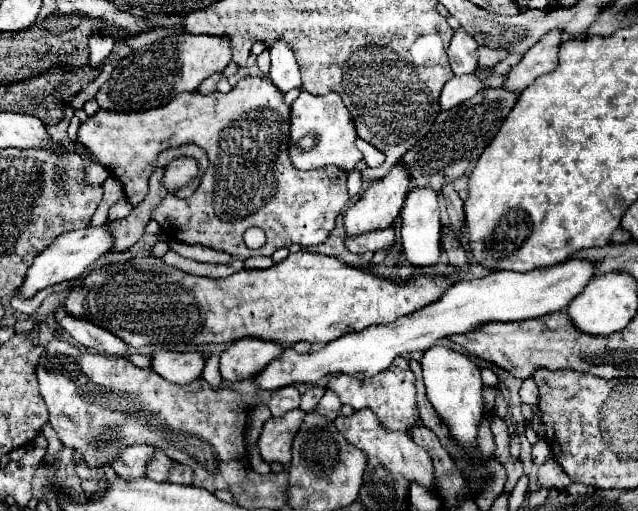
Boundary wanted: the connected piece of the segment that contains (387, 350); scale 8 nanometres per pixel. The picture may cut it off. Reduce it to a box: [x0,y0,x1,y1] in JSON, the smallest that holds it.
[255,260,599,390]

